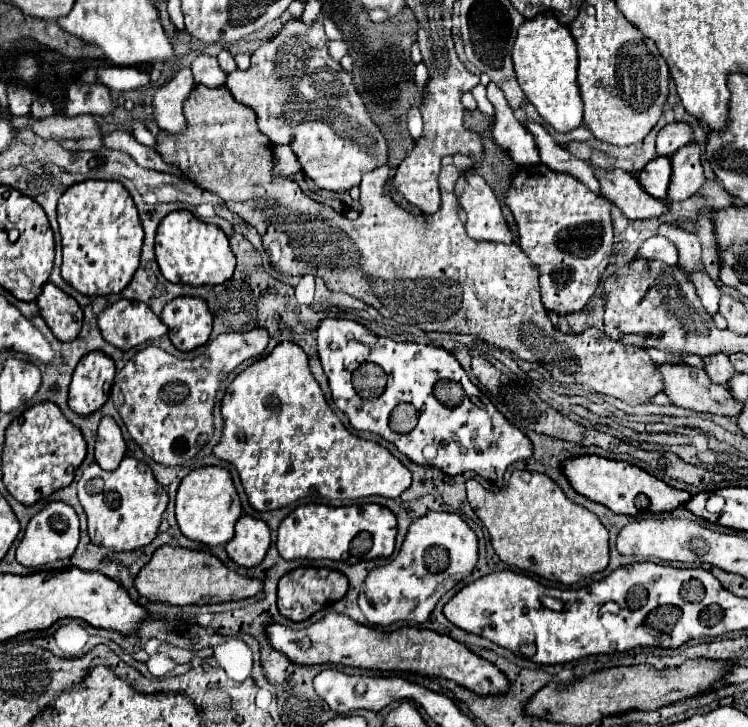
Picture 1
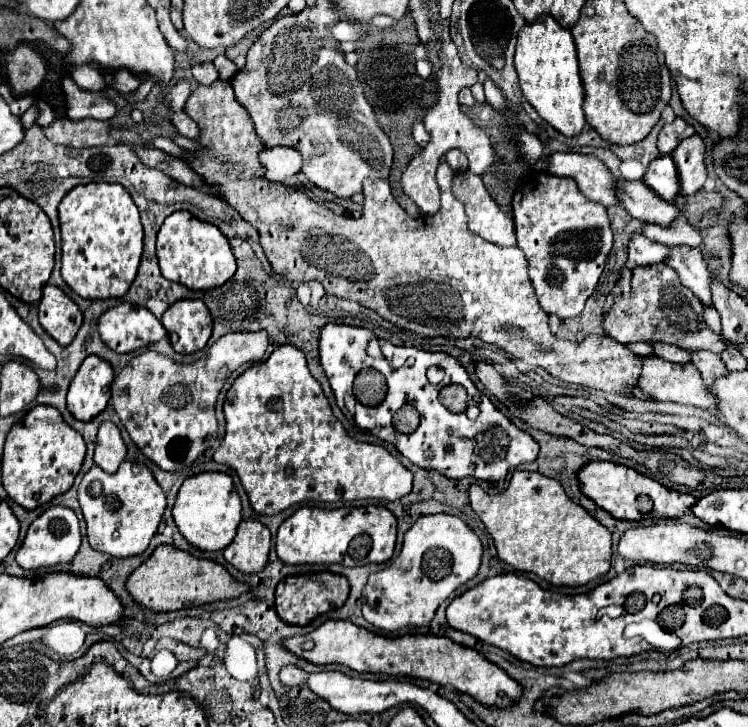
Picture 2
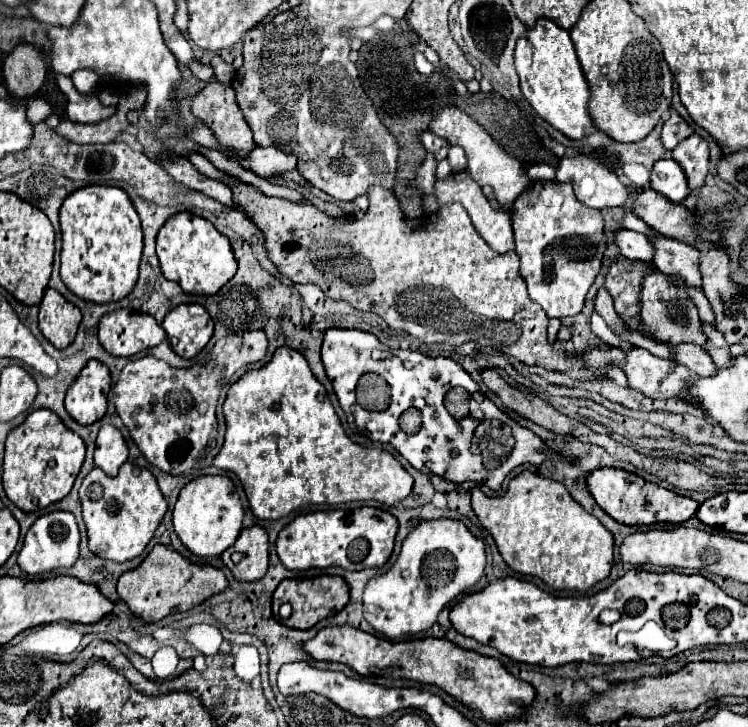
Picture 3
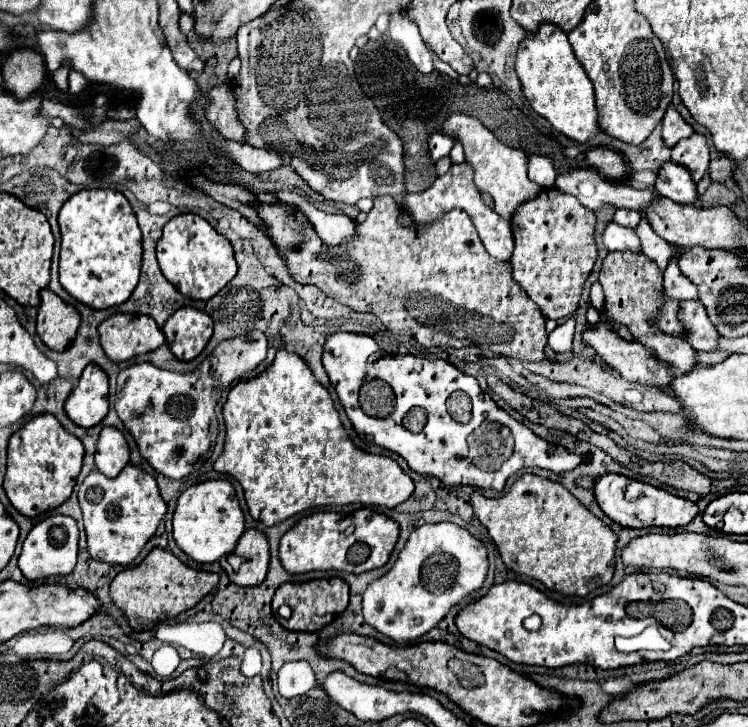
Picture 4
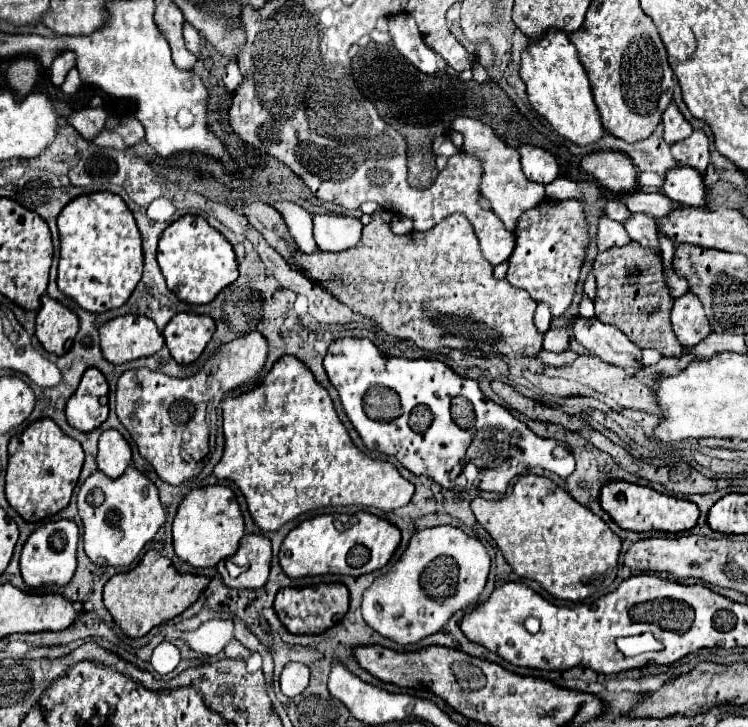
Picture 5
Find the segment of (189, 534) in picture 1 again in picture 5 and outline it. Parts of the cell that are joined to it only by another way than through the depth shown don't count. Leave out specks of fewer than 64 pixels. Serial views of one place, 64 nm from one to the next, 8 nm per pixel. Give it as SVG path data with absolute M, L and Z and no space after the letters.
M214 484L194 488L182 498L172 524L174 550L180 560L188 562L194 568L212 568L220 560L236 554L242 536L244 536L244 518L230 486Z

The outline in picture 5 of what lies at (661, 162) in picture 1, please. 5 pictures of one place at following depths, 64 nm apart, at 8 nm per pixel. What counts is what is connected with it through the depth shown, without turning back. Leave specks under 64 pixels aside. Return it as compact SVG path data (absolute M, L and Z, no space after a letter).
M676 166L666 172L662 194L668 196L670 200L676 200L682 206L696 206L696 208L706 206L706 190L702 176L688 166Z

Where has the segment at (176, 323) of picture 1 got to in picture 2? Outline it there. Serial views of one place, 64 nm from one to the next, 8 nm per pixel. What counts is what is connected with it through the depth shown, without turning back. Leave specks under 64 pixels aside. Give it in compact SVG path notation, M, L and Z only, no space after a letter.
M178 300L176 304L172 304L172 308L168 308L164 312L164 316L160 320L162 320L164 328L168 330L172 348L180 354L192 354L192 352L204 348L208 338L212 336L212 318L202 300Z

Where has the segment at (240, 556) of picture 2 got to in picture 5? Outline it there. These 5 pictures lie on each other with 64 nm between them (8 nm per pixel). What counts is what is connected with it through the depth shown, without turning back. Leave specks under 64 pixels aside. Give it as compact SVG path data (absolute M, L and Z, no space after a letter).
M246 534L240 540L240 548L236 552L236 556L232 556L232 562L238 566L244 566L244 572L238 578L230 578L224 562L220 562L216 568L224 580L226 586L230 588L262 588L268 580L268 572L270 572L270 558L272 558L272 550L270 550L270 540L264 534Z

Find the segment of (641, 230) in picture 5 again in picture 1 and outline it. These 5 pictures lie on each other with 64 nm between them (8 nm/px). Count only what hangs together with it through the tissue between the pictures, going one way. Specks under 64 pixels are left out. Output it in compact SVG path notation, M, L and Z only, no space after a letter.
M694 272L694 274L688 274L688 278L694 282L696 290L698 290L698 296L702 300L702 306L708 310L708 314L716 314L718 312L718 300L720 300L720 290L718 286L710 280L710 276L704 272Z

